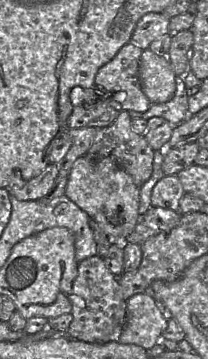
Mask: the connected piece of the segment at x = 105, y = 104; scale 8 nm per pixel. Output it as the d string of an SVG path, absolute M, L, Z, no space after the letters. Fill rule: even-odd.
M96 88L85 89L84 93L87 94L83 94L83 102L73 106L66 124L68 129L103 128L111 125L121 111L120 104Z

